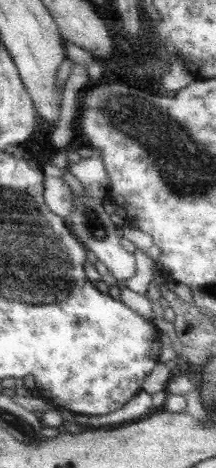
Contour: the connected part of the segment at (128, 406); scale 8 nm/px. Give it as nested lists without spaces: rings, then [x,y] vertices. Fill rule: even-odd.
[[[140,390],[134,397],[128,399],[120,409],[116,409],[116,411],[112,411],[112,413],[107,413],[106,415],[72,413],[72,415],[78,423],[91,429],[117,427],[118,425],[124,425],[145,417],[152,407],[150,394]]]

